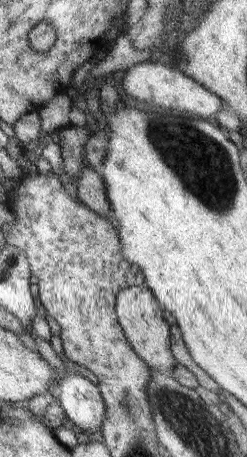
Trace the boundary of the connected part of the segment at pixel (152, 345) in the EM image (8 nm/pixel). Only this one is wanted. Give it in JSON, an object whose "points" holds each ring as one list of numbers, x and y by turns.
{"points":[[146,285,123,287,115,295,115,314,125,338,136,355,150,369,164,369,176,364,170,349,170,327,162,318,164,308,154,299]]}

